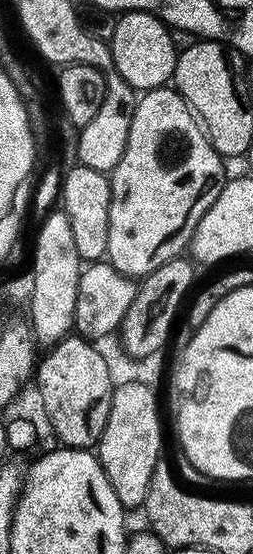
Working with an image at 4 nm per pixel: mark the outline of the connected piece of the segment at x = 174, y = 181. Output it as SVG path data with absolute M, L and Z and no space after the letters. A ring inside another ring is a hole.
M174 89L148 91L140 98L137 113L133 117L133 129L129 133L129 149L125 149L125 157L121 157L121 165L111 172L111 208L109 209L109 249L107 259L117 273L127 276L128 279L142 281L152 275L157 269L169 265L173 260L180 258L190 248L191 239L197 233L197 225L201 225L201 217L213 209L213 201L221 197L223 186L229 181L223 168L224 158L213 149L206 131L197 131L199 121L187 117L191 107L179 96ZM167 133L183 133L189 137L191 153L189 161L183 163L177 171L167 171L157 161L159 143Z

